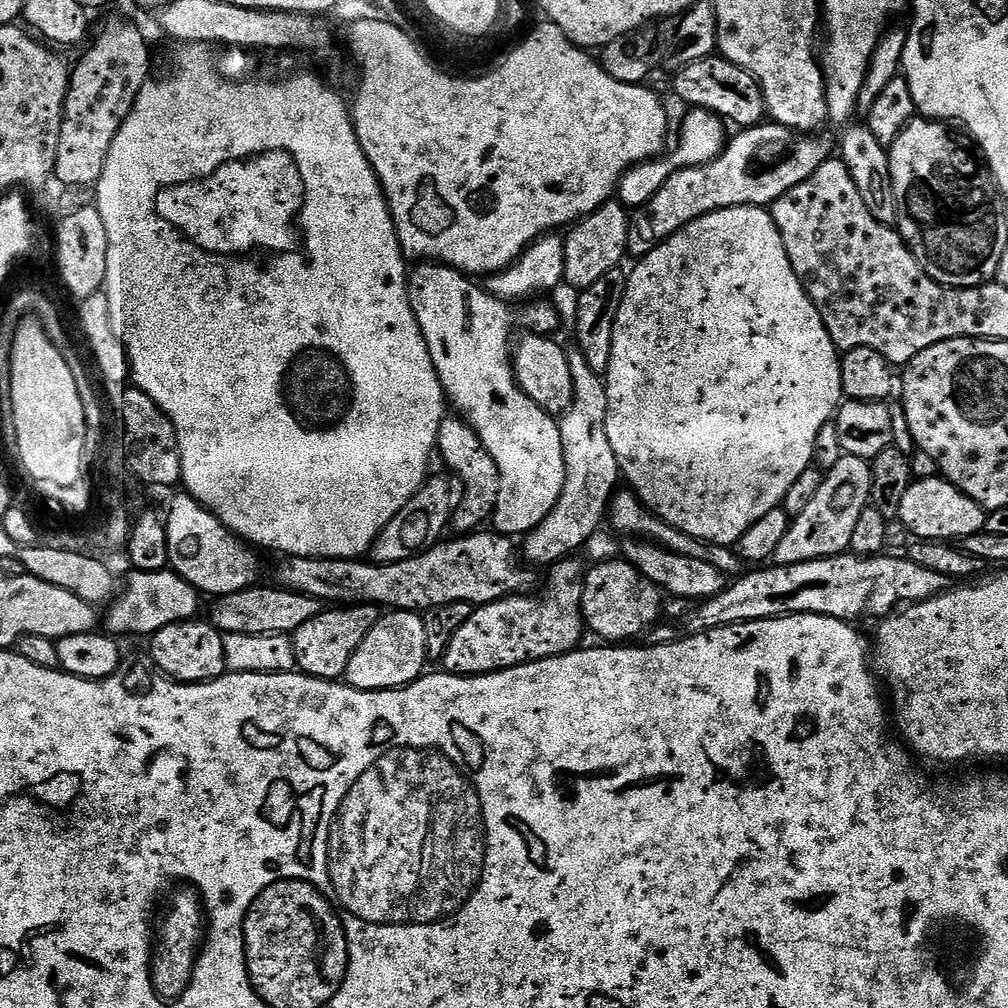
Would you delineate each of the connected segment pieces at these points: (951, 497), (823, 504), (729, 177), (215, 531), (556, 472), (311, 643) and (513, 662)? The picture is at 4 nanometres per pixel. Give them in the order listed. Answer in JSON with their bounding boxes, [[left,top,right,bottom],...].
[[898,479,986,542],[775,455,866,563],[627,122,829,258],[164,494,257,598],[408,262,564,538],[291,602,381,681],[442,558,586,676]]

